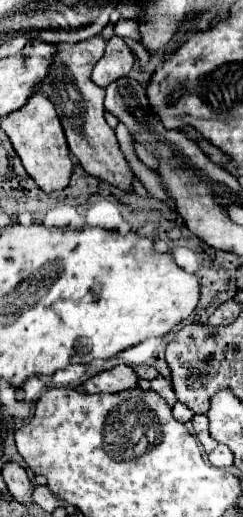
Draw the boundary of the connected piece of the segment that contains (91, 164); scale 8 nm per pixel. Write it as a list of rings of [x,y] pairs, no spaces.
[[[102,35],[88,37],[86,41],[74,45],[58,45],[56,55],[52,57],[52,65],[48,67],[48,77],[40,81],[38,91],[46,95],[58,111],[60,123],[66,133],[68,147],[78,163],[94,177],[108,181],[118,189],[132,189],[130,179],[132,171],[118,147],[114,131],[108,127],[104,119],[104,89],[90,81],[90,71],[96,61],[102,57],[106,41]]]

